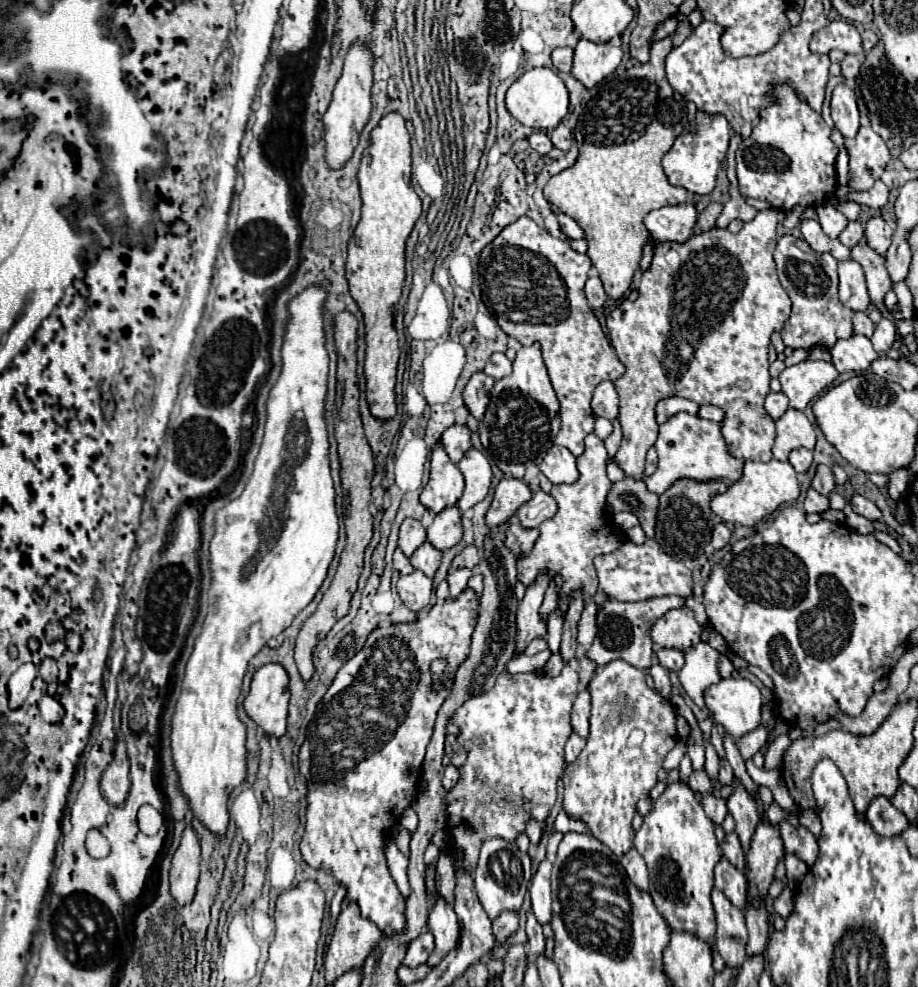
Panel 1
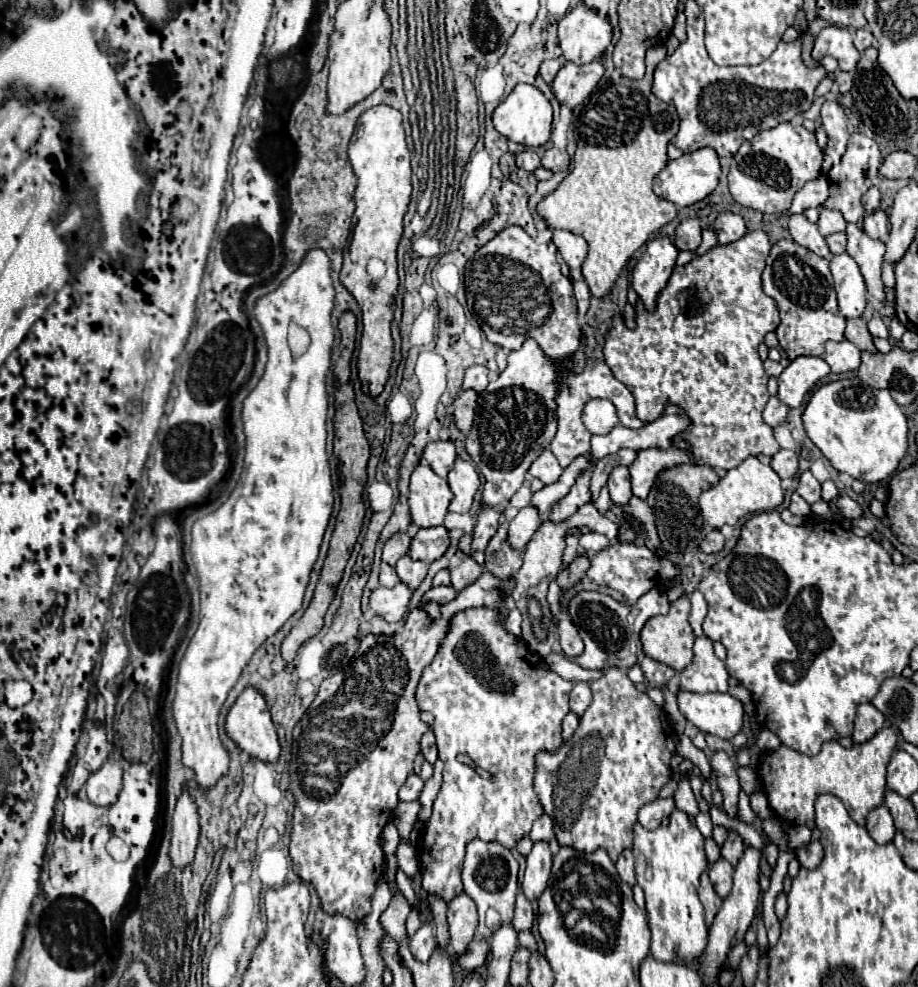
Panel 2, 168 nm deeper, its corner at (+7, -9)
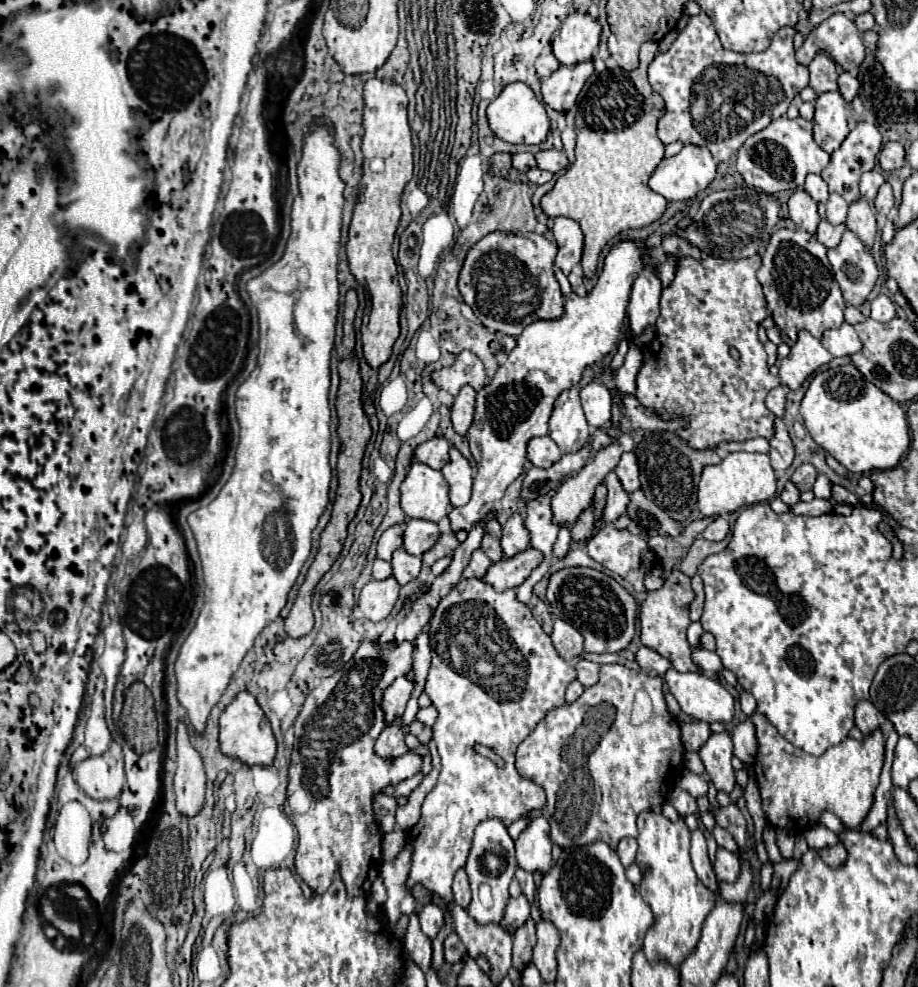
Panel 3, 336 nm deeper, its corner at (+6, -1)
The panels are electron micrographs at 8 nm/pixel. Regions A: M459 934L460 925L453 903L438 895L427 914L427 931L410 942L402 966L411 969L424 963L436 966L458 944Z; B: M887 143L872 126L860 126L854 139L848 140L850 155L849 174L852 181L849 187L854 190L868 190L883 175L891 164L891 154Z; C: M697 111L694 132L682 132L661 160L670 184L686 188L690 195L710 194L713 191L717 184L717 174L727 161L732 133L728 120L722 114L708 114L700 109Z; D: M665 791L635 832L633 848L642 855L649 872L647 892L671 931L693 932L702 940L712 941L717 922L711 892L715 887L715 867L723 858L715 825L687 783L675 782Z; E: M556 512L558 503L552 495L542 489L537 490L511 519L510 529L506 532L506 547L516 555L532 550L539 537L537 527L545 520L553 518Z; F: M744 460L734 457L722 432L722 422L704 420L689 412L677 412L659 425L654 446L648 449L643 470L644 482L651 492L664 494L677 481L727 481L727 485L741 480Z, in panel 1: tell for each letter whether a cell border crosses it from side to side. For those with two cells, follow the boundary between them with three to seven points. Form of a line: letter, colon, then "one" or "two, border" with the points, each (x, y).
A: two, border (427, 931), (431, 933), (433, 938), (433, 948), (427, 957), (427, 962)
B: one
C: one
D: one
E: two, border (516, 514), (516, 517), (525, 527), (536, 528)
F: two, border (652, 448), (656, 452), (656, 467), (644, 479)

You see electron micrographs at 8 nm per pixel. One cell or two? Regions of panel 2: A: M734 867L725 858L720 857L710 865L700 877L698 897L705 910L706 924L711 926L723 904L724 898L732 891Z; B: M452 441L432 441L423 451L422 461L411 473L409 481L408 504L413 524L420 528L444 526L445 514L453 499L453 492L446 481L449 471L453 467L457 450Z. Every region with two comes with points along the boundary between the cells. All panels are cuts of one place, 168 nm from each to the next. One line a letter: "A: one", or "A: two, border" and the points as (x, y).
A: two, border (708, 870), (707, 874), (714, 890), (723, 898)
B: two, border (422, 460), (434, 472), (445, 478)

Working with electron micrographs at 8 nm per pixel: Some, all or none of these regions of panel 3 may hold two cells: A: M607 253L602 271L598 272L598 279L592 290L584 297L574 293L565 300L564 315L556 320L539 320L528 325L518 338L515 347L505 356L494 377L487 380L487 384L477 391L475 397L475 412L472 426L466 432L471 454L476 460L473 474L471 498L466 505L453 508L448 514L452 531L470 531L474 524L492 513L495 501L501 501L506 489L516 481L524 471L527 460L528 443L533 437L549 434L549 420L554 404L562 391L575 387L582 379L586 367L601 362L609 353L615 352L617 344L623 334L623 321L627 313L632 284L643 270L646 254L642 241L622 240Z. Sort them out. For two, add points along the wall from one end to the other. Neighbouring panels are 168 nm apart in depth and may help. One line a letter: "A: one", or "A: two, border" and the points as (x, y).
A: one

